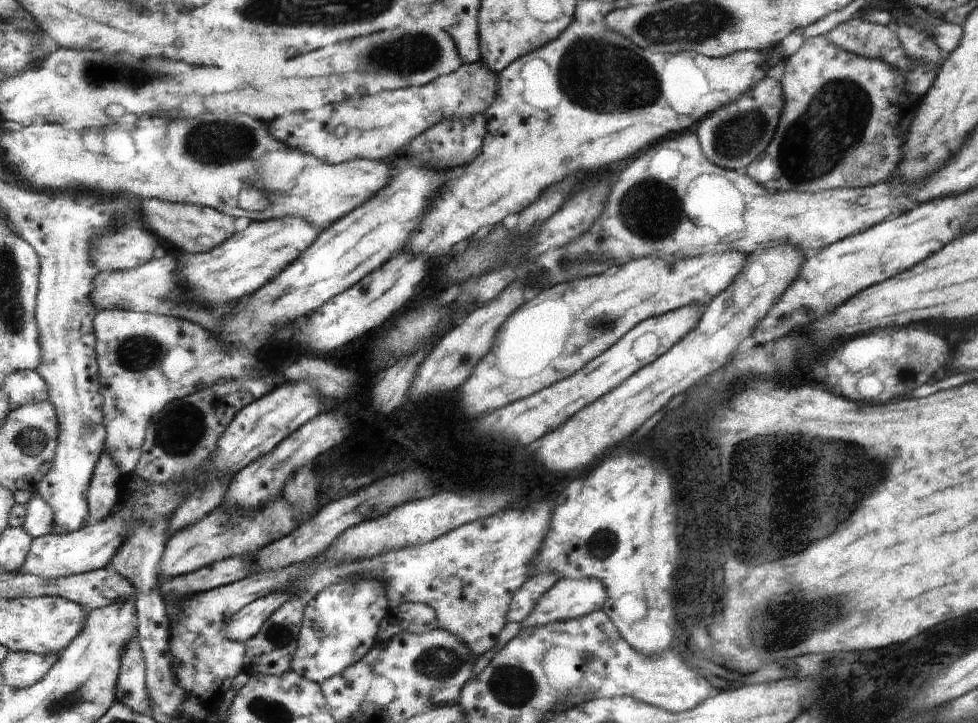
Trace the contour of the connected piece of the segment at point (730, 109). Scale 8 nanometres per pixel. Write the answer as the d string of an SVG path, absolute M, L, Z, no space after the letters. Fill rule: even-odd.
M767 76L739 99L720 107L700 122L698 136L703 153L711 163L723 169L744 170L758 157L764 155L779 126L784 105L783 86Z

